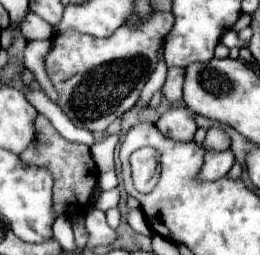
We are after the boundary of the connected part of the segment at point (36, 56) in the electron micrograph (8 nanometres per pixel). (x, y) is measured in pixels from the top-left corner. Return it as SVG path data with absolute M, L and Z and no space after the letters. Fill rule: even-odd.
M47 39L47 41L29 41L27 49L25 49L23 63L25 63L25 69L35 75L35 81L51 97L51 101L57 103L57 99L59 99L57 91L51 85L51 81L47 77L47 71L45 71L45 65L43 65L45 63L45 55L49 53L49 49L51 49L51 39Z

